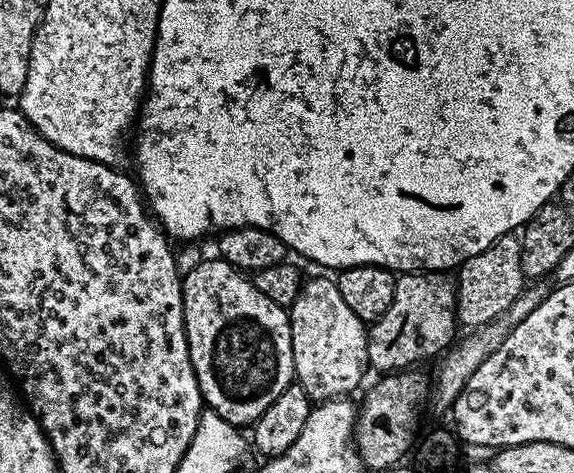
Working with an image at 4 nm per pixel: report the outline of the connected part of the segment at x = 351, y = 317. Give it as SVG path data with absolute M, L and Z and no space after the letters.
M317 276L314 280L306 279L295 302L287 309L291 326L291 350L293 351L293 374L296 383L308 394L310 401L324 402L348 397L361 384L361 375L367 372L369 355L367 354L366 321L360 320L343 302L343 294L339 294L336 279Z

